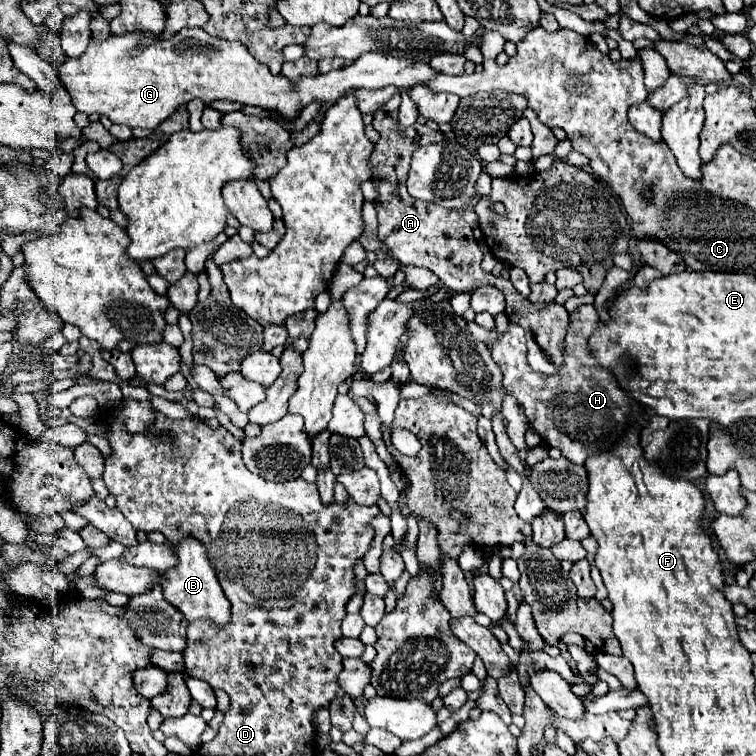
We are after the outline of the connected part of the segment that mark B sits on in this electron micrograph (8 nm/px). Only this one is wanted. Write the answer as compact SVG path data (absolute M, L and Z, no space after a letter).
M185 538L181 540L181 546L175 548L175 554L179 558L179 564L173 570L165 572L165 580L161 584L165 600L171 602L177 610L181 610L189 622L205 618L211 622L213 628L221 630L225 624L229 624L231 602L227 600L227 596L223 594L217 582L215 570L211 568L211 562L207 558L207 550L195 538Z

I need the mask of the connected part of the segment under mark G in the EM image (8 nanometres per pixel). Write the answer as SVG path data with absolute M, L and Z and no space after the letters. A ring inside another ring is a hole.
M137 28L125 35L112 34L107 42L101 44L91 40L81 58L67 60L57 68L63 86L69 90L73 106L79 112L105 114L115 124L155 130L179 106L199 98L205 104L229 100L275 110L285 118L297 118L311 102L335 104L341 96L359 88L383 88L389 84L395 84L397 88L415 86L427 82L435 74L429 64L369 52L341 70L289 80L283 74L271 74L271 70L255 60L241 42L213 38L201 28L183 28L173 38L155 39L153 44L139 48L143 35L152 34ZM140 49L139 56L131 58L131 52Z

